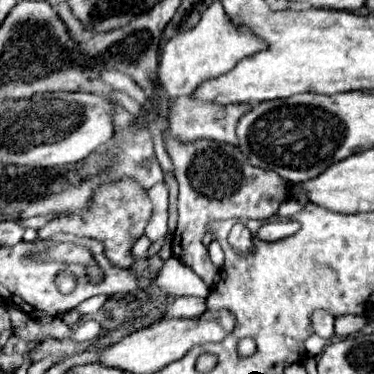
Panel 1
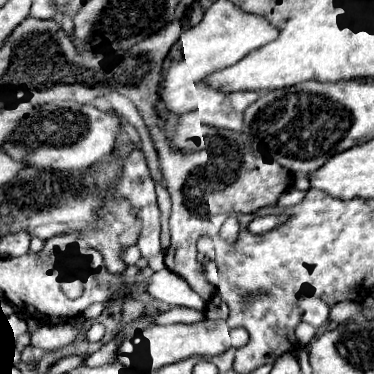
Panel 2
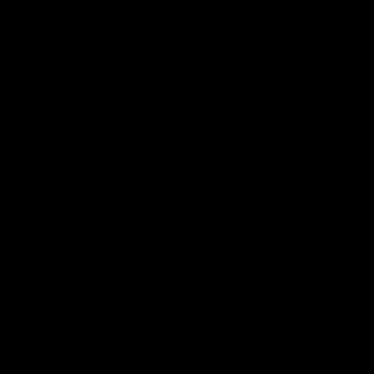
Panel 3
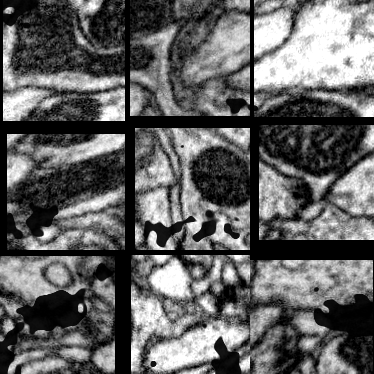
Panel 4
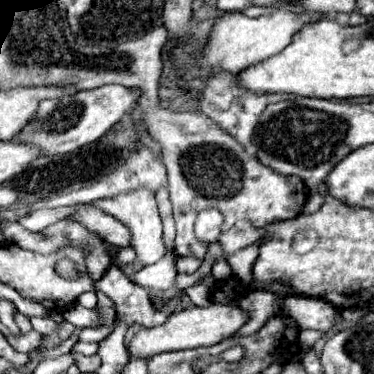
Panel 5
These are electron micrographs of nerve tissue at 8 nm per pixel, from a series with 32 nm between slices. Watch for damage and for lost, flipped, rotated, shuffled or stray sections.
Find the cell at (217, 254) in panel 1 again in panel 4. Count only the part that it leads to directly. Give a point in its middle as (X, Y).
(230, 277)

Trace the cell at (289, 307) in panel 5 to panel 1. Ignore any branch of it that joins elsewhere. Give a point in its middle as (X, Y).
(322, 323)

